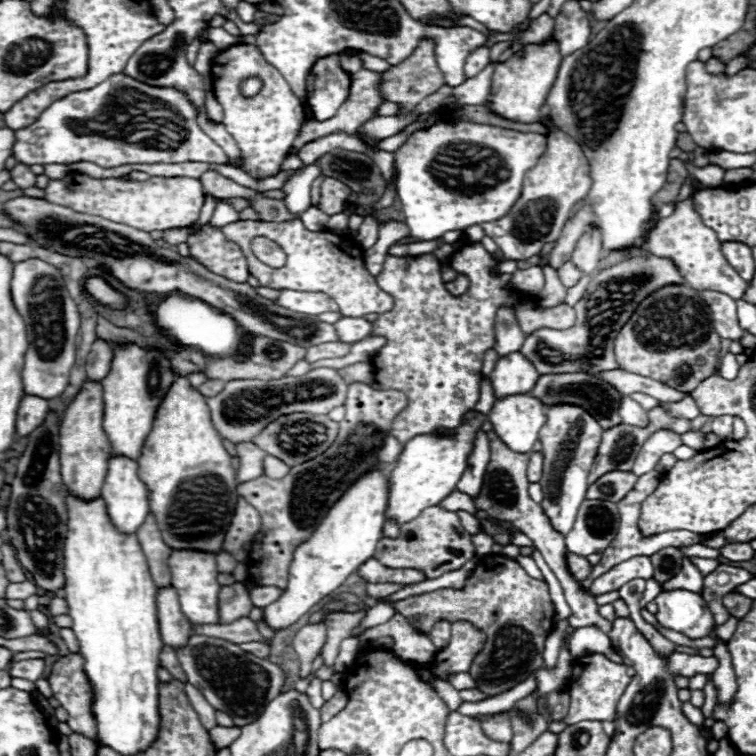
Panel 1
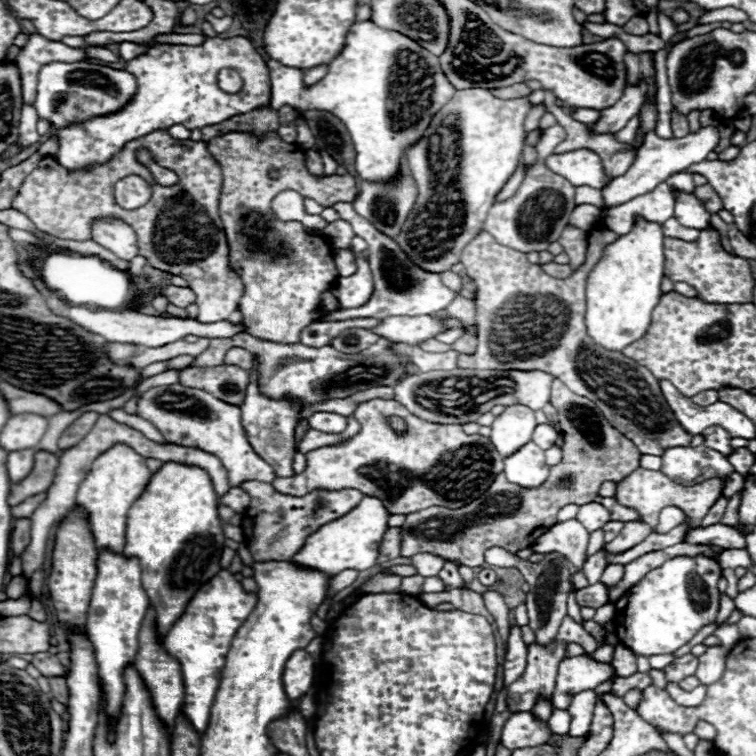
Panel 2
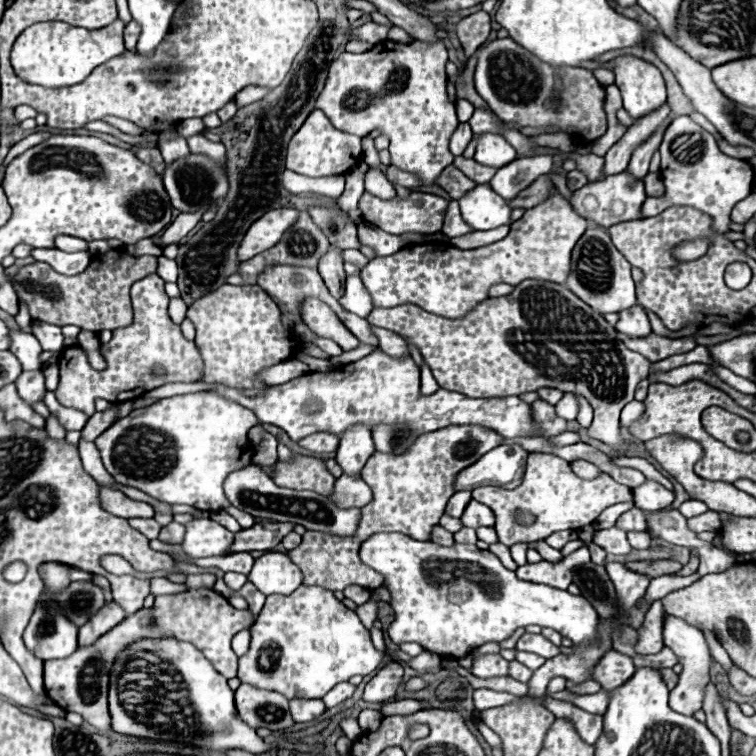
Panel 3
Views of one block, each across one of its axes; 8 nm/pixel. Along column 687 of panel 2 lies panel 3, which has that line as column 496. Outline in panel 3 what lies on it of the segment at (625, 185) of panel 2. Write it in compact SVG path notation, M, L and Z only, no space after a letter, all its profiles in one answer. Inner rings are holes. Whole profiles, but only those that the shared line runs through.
M480 134L474 160L484 166L502 168L502 166L510 164L512 160L516 160L516 150L502 136Z

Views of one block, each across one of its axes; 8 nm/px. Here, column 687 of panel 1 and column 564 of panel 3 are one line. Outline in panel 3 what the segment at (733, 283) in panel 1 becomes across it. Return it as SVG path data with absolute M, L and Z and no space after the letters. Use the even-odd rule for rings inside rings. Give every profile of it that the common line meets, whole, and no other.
M554 190L554 198L548 198L542 206L534 206L534 210L526 210L520 220L512 222L508 236L498 242L476 250L442 246L442 242L406 246L396 254L370 260L360 270L360 278L374 308L416 304L426 312L456 318L482 302L488 288L498 282L516 286L532 278L564 284L566 274L570 274L570 252L586 228L586 218L578 216L570 202Z

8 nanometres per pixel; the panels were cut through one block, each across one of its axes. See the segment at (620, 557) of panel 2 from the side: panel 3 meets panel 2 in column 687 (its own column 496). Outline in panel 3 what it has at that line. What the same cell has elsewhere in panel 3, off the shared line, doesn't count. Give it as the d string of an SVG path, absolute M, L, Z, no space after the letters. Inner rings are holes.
M530 454L526 462L526 474L522 484L514 490L498 488L498 486L480 486L472 490L472 498L490 506L496 514L494 530L498 534L498 542L512 546L518 542L538 542L546 540L550 534L560 530L580 530L590 524L590 516L598 516L612 504L633 500L632 489L616 482L606 473L600 474L594 480L582 480L572 470L570 464L558 456L550 454ZM594 508L594 512L592 512ZM514 510L526 510L536 516L532 526L518 526L514 520Z

